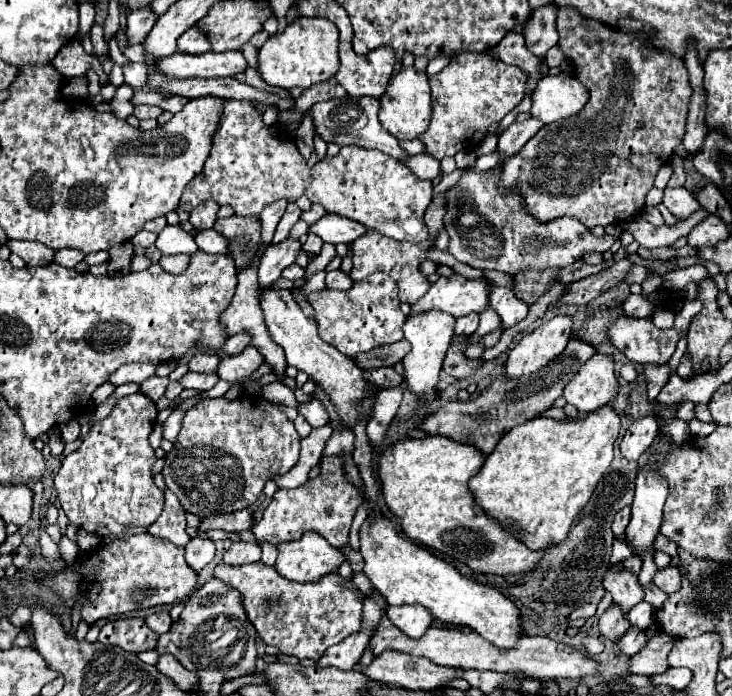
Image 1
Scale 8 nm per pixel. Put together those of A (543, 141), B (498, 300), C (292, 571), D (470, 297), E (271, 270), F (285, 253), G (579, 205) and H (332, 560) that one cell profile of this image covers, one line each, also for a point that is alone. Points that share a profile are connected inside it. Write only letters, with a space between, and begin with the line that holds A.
A G
B
C H
D
E F

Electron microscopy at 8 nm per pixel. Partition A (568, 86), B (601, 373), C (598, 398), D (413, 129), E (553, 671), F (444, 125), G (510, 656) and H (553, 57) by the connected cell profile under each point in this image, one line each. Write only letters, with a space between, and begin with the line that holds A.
A
B C
D
E G
F
H

